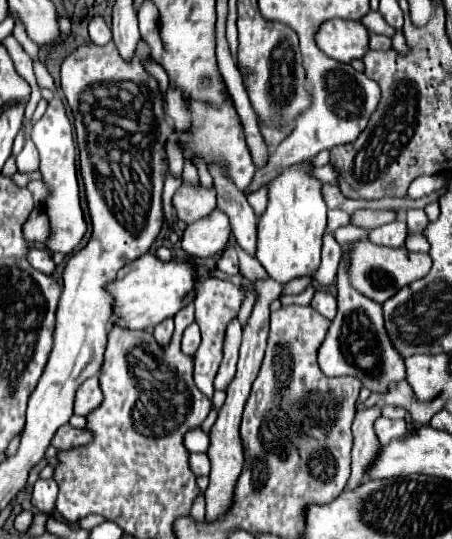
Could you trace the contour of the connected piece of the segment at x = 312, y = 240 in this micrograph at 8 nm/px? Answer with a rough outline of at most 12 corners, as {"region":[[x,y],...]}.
{"region":[[310,164],[268,184],[256,258],[280,284],[320,266],[326,202]]}

